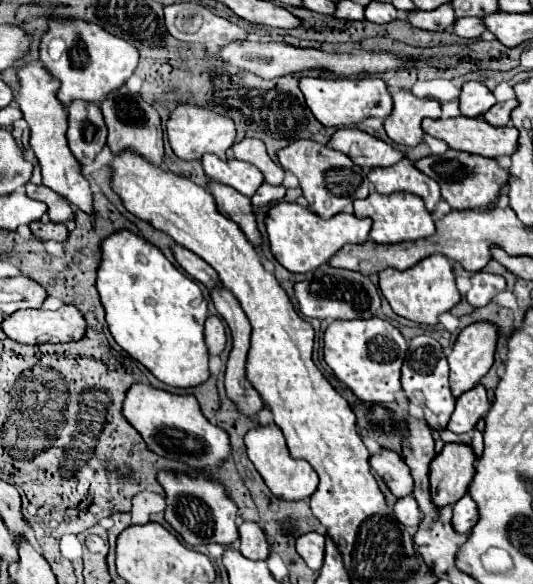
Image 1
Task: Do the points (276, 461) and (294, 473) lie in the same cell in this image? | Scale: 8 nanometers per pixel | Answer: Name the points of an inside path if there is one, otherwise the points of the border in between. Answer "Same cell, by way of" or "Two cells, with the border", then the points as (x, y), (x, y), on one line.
Same cell, by way of (285, 464)

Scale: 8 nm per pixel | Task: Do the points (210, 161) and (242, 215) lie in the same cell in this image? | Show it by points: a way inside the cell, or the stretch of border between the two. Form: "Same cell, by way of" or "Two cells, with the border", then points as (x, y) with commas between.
Two cells, with the border (208, 181), (221, 182), (222, 184), (231, 186), (233, 189), (236, 189), (238, 192), (241, 192), (242, 194), (244, 194), (244, 196), (250, 197)

